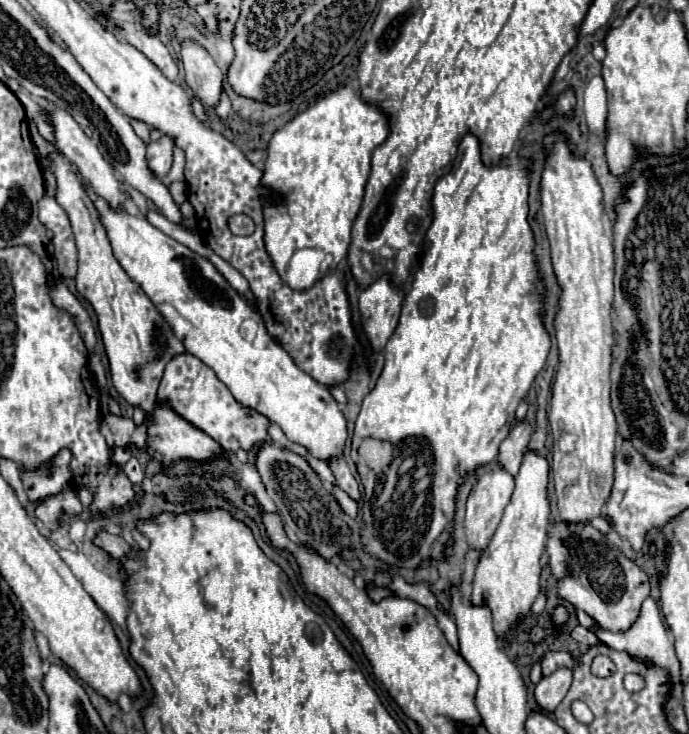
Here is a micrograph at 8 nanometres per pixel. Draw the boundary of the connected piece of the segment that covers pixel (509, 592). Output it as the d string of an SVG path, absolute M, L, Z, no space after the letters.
M526 451L520 473L516 475L514 495L504 511L502 523L488 547L484 549L474 575L474 591L470 601L474 605L486 603L494 615L494 631L498 637L510 637L510 627L518 617L528 615L534 599L540 593L540 561L544 555L546 531L550 523L550 505L546 497L548 461L536 453Z

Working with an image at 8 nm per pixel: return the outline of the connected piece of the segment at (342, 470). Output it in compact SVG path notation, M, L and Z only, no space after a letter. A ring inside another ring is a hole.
M332 459L330 461L330 469L332 469L332 473L336 475L336 481L338 481L338 485L354 499L354 501L360 501L360 483L354 479L354 475L352 475L352 471L350 471L350 467L346 465L346 461L344 459Z

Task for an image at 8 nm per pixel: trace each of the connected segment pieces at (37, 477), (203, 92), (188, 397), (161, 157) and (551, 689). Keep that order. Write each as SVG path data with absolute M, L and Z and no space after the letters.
M62 449L50 461L40 463L34 469L24 467L20 473L20 479L28 495L28 501L40 503L50 495L56 495L68 487L74 487L70 461L72 461L72 451Z
M194 39L180 41L180 55L186 71L186 83L192 87L194 95L204 105L218 105L224 75L214 63L212 55L204 51L204 47L198 45Z
M178 355L166 365L166 373L160 381L158 389L158 403L170 407L176 415L186 419L196 429L204 431L208 437L212 437L222 449L236 451L238 447L250 451L254 445L268 439L266 427L268 419L244 405L240 405L232 393L226 389L226 385L214 375L210 367L206 367L200 359L194 355Z
M162 135L162 139L158 143L150 143L148 149L146 149L148 167L152 169L152 173L158 179L164 179L168 175L168 171L170 171L170 165L172 165L172 149L174 149L174 143L166 135Z
M558 669L550 677L542 677L540 683L536 685L534 697L544 713L554 713L558 703L564 699L572 683L572 671L570 669Z

